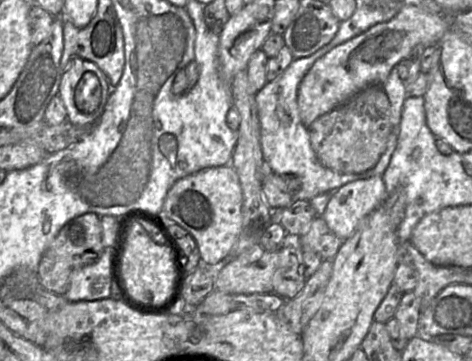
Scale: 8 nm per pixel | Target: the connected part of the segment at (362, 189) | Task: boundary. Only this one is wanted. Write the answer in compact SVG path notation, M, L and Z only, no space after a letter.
M382 176L356 180L334 191L322 218L343 241L388 197Z

